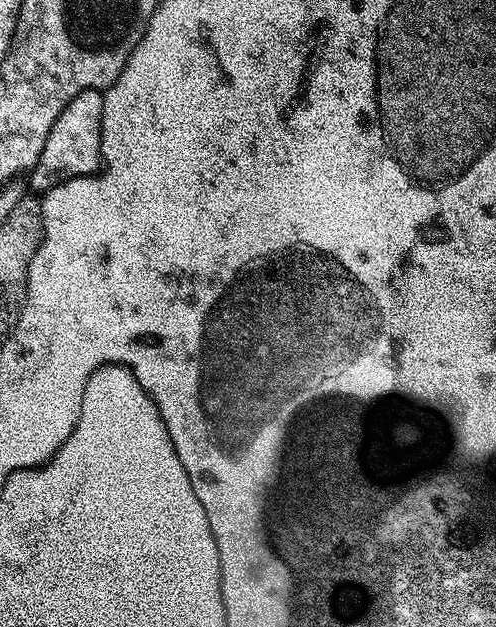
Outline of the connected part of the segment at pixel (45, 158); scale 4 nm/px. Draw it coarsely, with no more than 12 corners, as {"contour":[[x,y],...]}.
{"contour":[[81,91],[27,177],[37,193],[102,166],[104,92]]}

